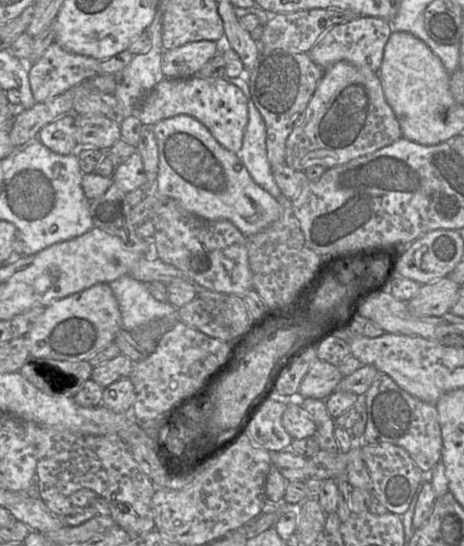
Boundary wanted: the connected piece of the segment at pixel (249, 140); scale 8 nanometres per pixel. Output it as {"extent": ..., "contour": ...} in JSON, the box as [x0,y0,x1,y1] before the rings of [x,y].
{"extent":[227,74,284,198],"contour":[[[248,74],[227,78],[227,80],[239,87],[247,100],[248,124],[245,128],[242,147],[237,155],[255,183],[274,198],[284,196],[275,183],[272,168],[267,158],[266,125],[251,98]]]}

